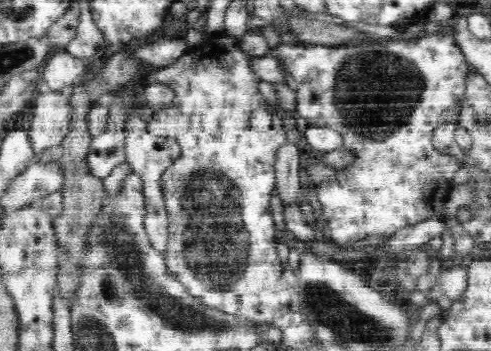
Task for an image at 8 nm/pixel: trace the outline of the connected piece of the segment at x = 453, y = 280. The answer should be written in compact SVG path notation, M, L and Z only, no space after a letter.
M456 265L443 270L437 285L429 292L432 301L436 301L442 294L456 302L463 302L469 285L469 267Z

